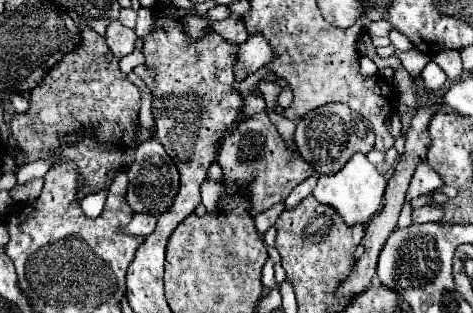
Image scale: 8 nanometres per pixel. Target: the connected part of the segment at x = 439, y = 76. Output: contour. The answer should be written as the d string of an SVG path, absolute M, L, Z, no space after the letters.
M429 62L429 64L427 64L427 68L421 72L421 78L423 78L423 82L425 82L427 92L435 92L435 90L443 88L443 84L445 84L445 80L447 80L445 72L443 72L435 62Z

